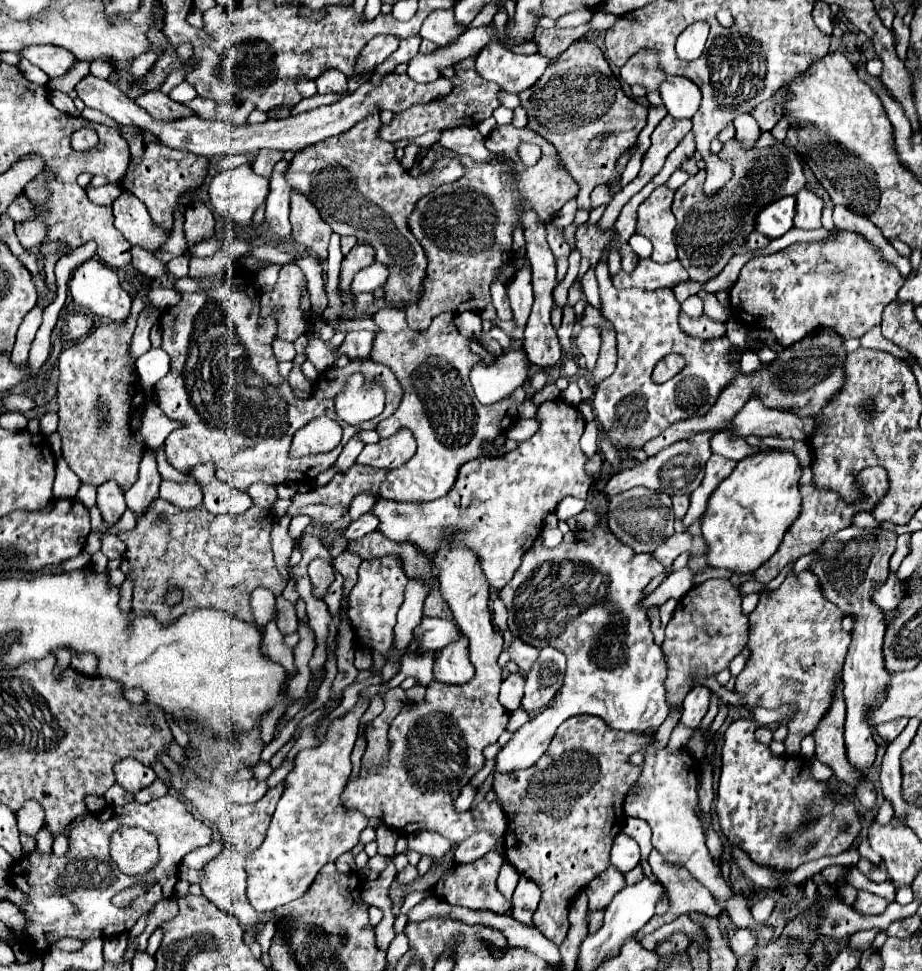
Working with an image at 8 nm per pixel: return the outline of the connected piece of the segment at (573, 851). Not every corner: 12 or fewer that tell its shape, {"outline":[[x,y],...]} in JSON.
{"outline":[[580,715],[494,775],[506,859],[554,945],[608,867],[638,733]]}

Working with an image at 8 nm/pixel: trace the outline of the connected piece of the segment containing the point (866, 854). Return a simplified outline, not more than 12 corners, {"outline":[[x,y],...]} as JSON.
{"outline":[[868,839],[860,841],[857,850],[877,866],[883,859],[871,849]]}

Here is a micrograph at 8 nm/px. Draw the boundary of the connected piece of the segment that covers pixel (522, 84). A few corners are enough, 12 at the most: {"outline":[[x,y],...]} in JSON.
{"outline":[[492,39],[476,71],[514,95],[554,63],[540,53],[516,55]]}

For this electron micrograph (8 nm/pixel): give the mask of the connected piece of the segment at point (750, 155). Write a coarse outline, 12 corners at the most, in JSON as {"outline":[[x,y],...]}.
{"outline":[[770,133],[728,139],[734,173],[704,195],[676,189],[674,241],[690,279],[722,273],[756,211],[806,185],[794,149]]}

